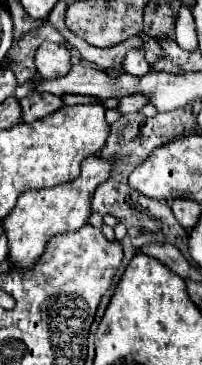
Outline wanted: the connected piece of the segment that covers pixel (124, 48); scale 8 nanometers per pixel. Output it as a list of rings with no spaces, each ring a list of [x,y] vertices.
[[[72,34],[70,38],[66,38],[66,42],[68,42],[70,46],[74,46],[74,48],[82,54],[84,60],[96,64],[98,68],[112,68],[112,66],[118,68],[118,66],[124,62],[124,54],[128,54],[128,50],[132,50],[132,48],[144,50],[144,40],[142,40],[140,36],[132,36],[132,38],[126,40],[124,44],[114,46],[114,48],[104,48],[104,50],[86,44],[86,42],[84,42],[82,38],[78,38],[76,34]]]

